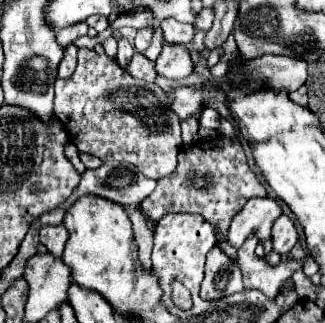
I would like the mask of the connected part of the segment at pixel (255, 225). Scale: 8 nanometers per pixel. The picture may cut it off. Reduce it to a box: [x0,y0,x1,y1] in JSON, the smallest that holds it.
[228,197,282,249]

